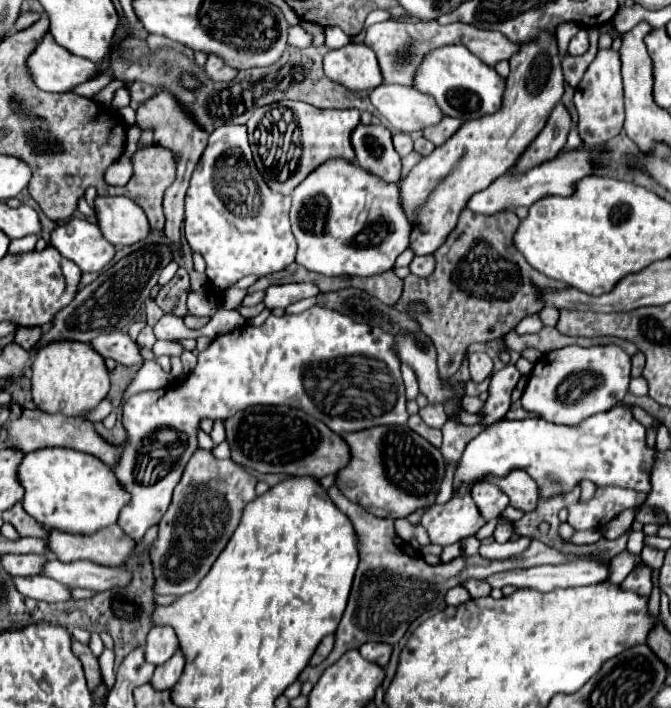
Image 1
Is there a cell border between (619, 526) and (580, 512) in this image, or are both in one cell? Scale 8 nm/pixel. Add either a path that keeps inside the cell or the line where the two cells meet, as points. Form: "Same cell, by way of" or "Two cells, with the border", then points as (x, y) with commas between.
Two cells, with the border (602, 528), (609, 525), (625, 509), (631, 509), (631, 507), (638, 508)

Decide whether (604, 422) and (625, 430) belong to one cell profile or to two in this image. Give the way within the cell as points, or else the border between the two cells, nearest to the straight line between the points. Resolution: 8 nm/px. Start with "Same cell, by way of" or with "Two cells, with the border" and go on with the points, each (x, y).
Same cell, by way of (614, 426)

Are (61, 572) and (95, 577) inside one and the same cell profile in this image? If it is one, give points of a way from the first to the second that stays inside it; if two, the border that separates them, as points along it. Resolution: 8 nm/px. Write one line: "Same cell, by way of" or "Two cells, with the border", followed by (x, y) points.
Same cell, by way of (79, 570)

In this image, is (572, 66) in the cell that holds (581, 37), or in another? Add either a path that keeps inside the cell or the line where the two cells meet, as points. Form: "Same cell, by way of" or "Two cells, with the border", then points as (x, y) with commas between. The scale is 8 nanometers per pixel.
Two cells, with the border (568, 54), (572, 56), (579, 56), (584, 55), (589, 50), (590, 37), (588, 34), (588, 30)

